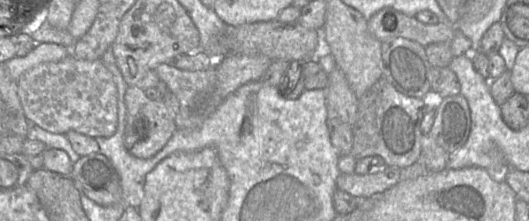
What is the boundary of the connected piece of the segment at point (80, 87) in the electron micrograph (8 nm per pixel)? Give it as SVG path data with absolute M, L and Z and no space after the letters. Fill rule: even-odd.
M68 55L58 62L39 64L19 77L17 93L26 119L48 132L75 131L96 138L109 137L116 131L117 88L101 59L88 61Z

